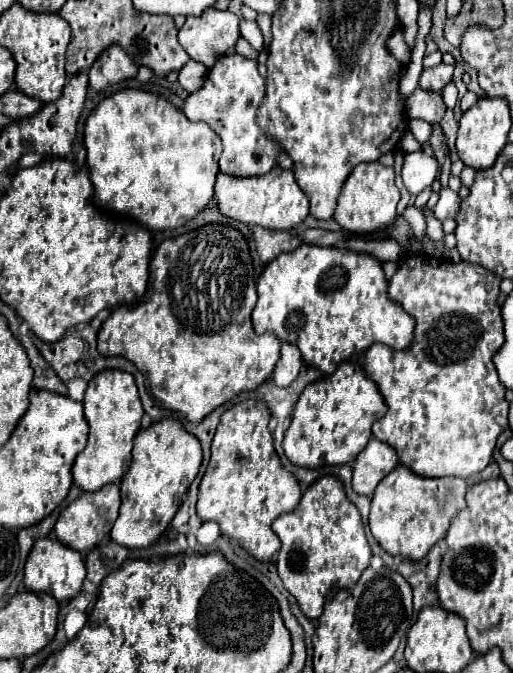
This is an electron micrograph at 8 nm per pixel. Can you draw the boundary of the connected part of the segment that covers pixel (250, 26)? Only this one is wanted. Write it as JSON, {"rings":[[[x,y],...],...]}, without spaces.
{"rings":[[[241,21],[241,33],[243,33],[243,37],[251,43],[251,47],[253,49],[257,49],[257,51],[263,51],[263,35],[261,35],[261,31],[259,31],[259,27],[257,27],[257,23],[255,21]]]}

